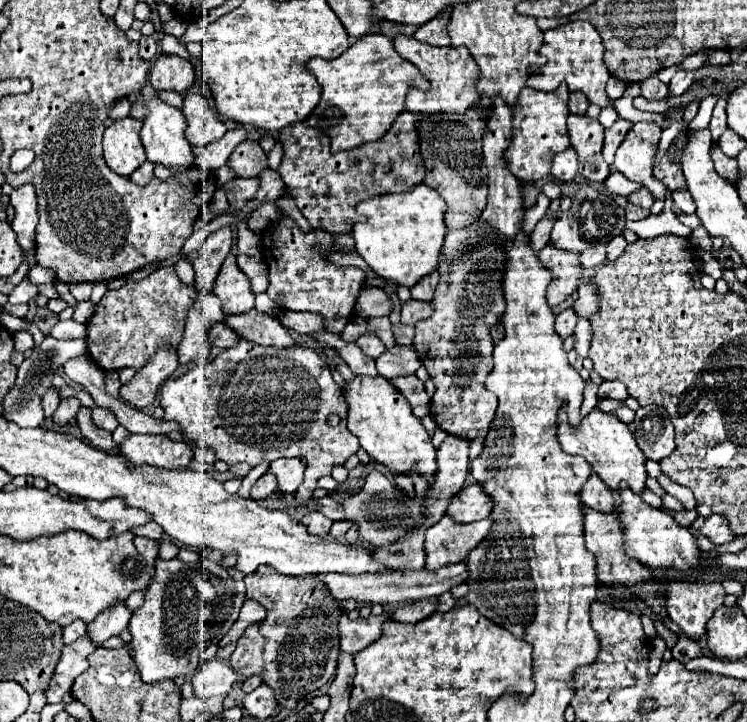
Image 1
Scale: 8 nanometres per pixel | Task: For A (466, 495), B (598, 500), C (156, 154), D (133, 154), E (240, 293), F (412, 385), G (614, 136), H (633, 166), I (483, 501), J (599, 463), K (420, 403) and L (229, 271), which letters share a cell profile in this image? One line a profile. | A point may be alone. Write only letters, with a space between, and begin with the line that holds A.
A I
B
C
D
E L
F K
G
H
J

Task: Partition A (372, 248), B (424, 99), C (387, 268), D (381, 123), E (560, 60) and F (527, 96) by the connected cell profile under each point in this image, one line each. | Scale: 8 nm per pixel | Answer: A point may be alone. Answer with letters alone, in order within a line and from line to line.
A C
B
D
E
F

